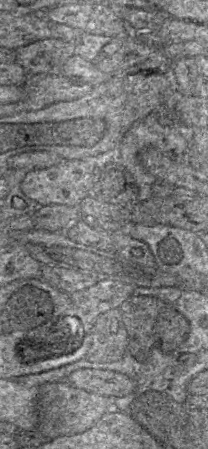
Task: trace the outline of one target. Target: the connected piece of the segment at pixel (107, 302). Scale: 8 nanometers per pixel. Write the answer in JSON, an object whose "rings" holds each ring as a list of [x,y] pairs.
{"rings":[[[101,280],[89,288],[71,293],[74,317],[79,319],[85,335],[90,334],[101,314],[118,309],[135,288],[116,280]]]}

